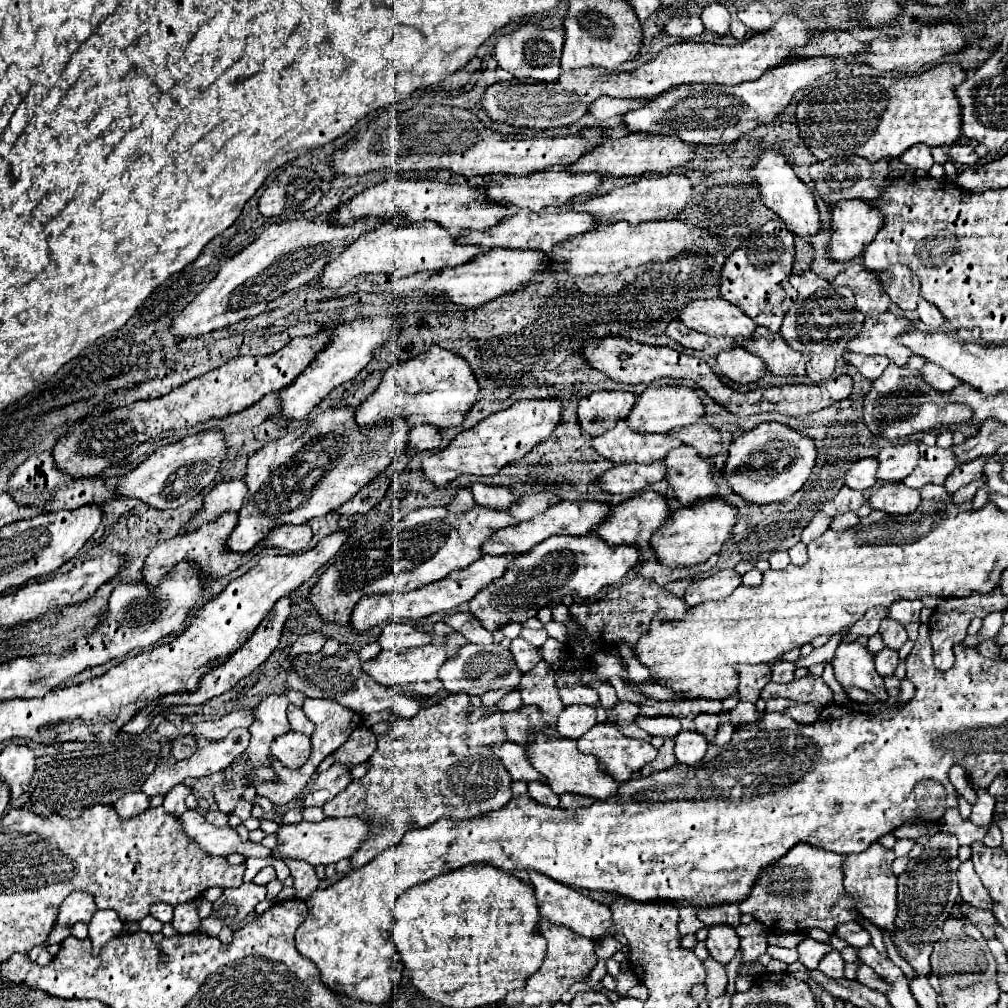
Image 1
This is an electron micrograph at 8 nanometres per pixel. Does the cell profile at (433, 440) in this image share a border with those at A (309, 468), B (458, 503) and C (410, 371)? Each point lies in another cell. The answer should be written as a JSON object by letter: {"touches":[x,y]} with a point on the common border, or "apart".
{"A":{"touches":[407,440]},"B":"apart","C":{"touches":[427,425]}}

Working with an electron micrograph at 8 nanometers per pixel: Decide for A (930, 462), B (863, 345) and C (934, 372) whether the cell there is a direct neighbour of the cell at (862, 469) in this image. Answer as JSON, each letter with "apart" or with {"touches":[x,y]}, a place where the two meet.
{"A":"apart","B":"apart","C":"apart"}

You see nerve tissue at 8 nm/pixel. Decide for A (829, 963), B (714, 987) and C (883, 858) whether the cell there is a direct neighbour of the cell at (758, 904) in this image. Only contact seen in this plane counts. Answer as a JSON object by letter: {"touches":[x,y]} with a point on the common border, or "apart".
{"A":"apart","B":"apart","C":{"touches":[846,890]}}

